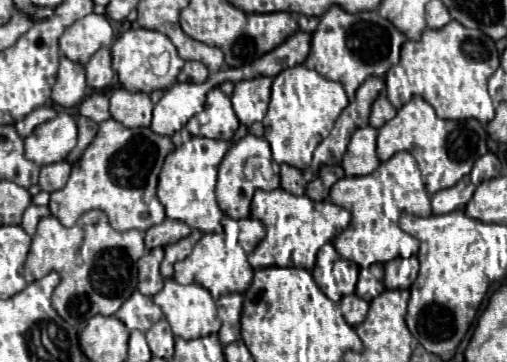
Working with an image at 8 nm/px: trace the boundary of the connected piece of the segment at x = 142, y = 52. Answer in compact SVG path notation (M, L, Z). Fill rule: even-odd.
M140 27L126 31L112 45L112 65L124 89L132 93L152 93L158 89L172 87L176 83L180 69L184 67L184 61L178 57L176 47L166 35Z

